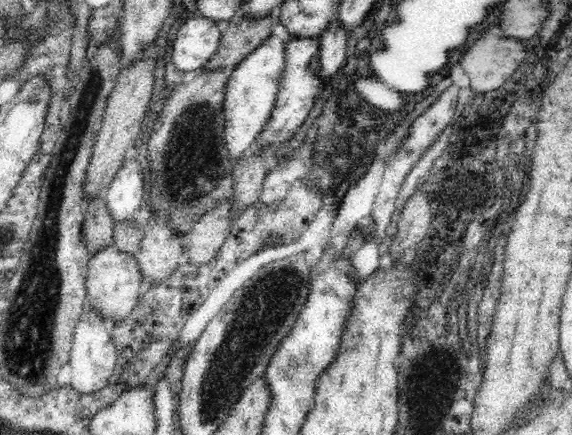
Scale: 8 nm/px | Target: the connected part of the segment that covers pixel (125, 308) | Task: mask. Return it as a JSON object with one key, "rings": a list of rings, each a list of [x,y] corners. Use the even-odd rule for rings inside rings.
{"rings":[[[106,245],[91,256],[87,273],[87,301],[86,304],[95,309],[103,319],[113,319],[120,323],[126,319],[140,297],[140,282],[142,275],[134,253],[127,253],[119,246]]]}

